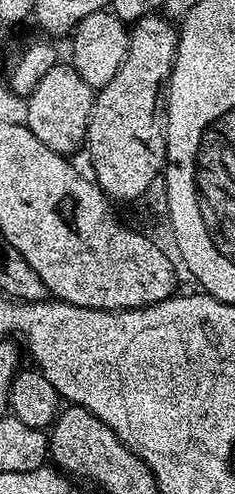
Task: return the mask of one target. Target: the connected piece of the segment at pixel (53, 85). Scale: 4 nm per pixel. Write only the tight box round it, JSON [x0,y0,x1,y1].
[24,64,95,156]

